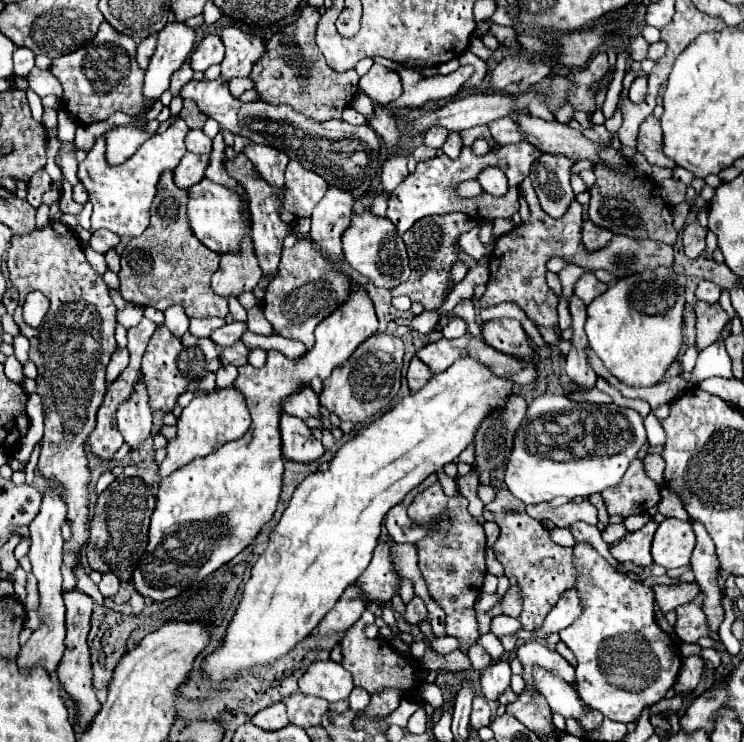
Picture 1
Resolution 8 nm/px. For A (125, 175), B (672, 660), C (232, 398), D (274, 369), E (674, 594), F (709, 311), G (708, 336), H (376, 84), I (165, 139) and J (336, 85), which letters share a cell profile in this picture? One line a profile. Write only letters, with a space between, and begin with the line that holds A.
A I
B
C
D
E
F G
H
J

